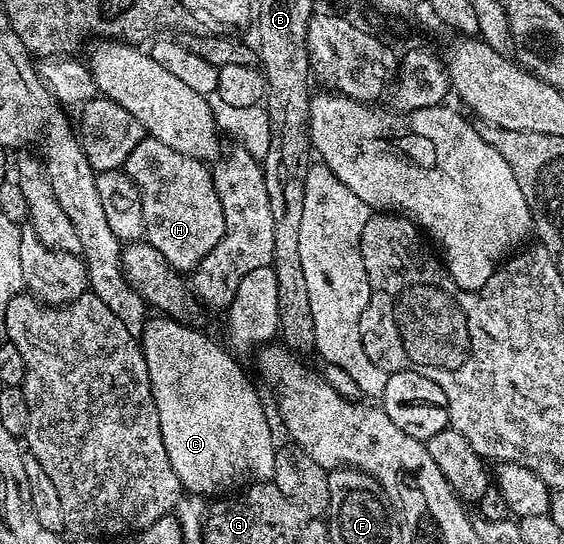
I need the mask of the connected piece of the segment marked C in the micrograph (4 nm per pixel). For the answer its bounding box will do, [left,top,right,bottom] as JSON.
[138,317,277,497]

